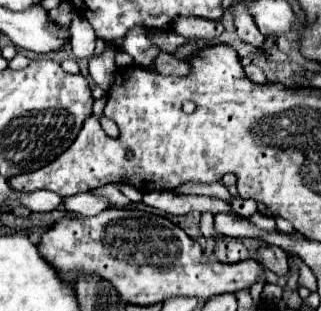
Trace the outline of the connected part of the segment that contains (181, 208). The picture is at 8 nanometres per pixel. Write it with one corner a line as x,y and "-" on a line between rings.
148,192
144,194
144,204
154,206
158,210
164,210
168,214
188,214
188,212
226,212
236,218
240,218
234,208
228,206
228,202
220,198
210,198
210,196
176,196
174,192

